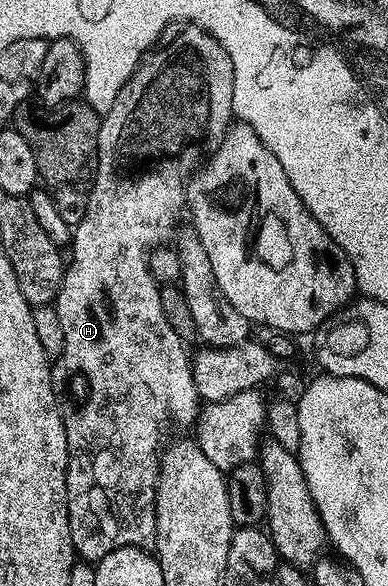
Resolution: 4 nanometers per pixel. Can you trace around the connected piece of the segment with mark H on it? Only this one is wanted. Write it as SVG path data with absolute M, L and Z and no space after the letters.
M179 21L166 27L158 44L152 47L143 56L138 67L132 70L130 81L117 93L113 105L102 116L99 125L99 163L95 166L93 182L90 184L92 187L89 187L85 221L81 221L79 226L74 228L73 242L69 247L69 262L63 272L63 284L53 304L56 315L60 319L61 329L64 330L64 349L54 360L51 368L51 382L54 383L56 392L61 393L61 410L67 438L67 512L71 540L75 546L76 556L80 560L98 561L119 547L146 548L154 540L155 490L159 484L161 458L159 426L163 423L163 410L171 406L177 414L184 415L188 421L194 420L199 414L201 400L191 373L189 351L187 355L178 333L167 324L167 315L163 312L163 299L159 296L161 287L150 273L148 254L152 248L168 242L171 226L175 223L175 214L182 207L184 210L187 203L188 182L197 164L204 158L203 146L210 139L218 141L227 134L228 126L233 119L234 84L233 61L229 61L229 53L225 53L225 49L219 46L218 41L204 27L199 27L190 21Z

